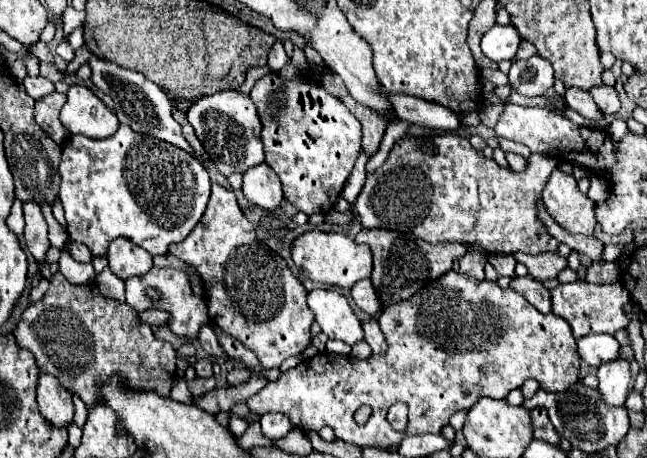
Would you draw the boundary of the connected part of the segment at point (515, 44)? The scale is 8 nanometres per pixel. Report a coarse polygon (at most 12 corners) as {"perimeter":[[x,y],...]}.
{"perimeter":[[494,25],[482,51],[500,63],[514,59],[522,39],[514,25]]}

